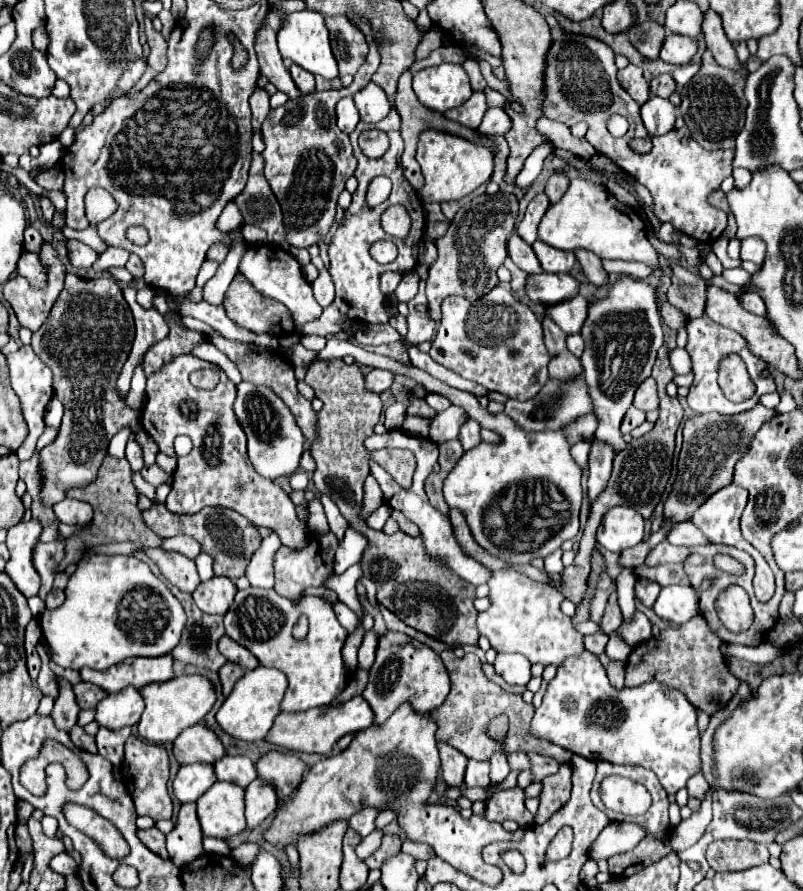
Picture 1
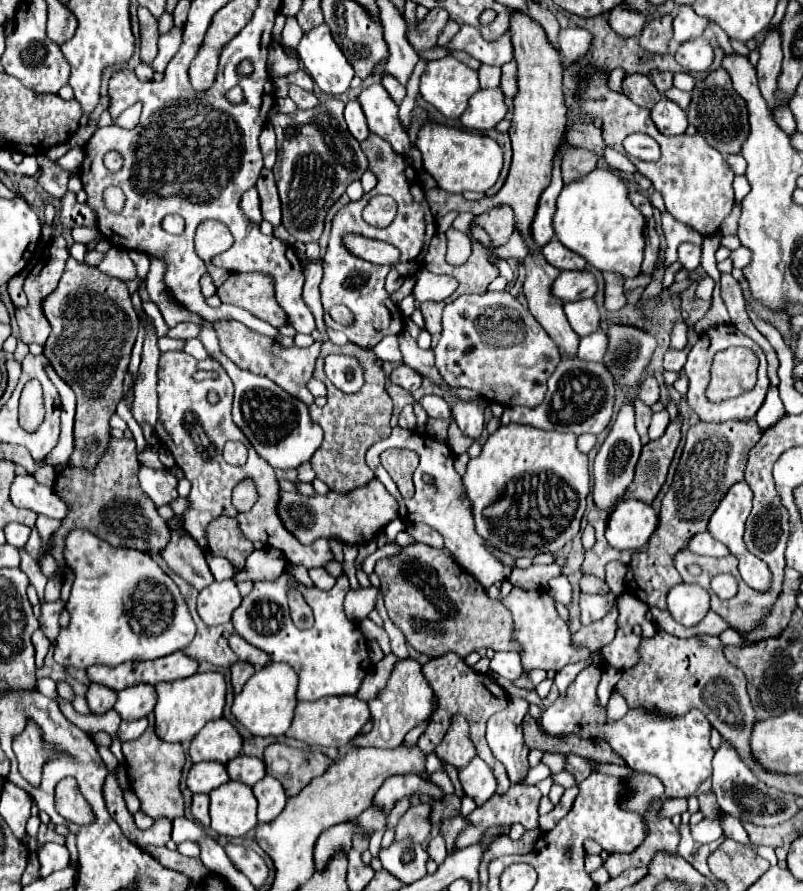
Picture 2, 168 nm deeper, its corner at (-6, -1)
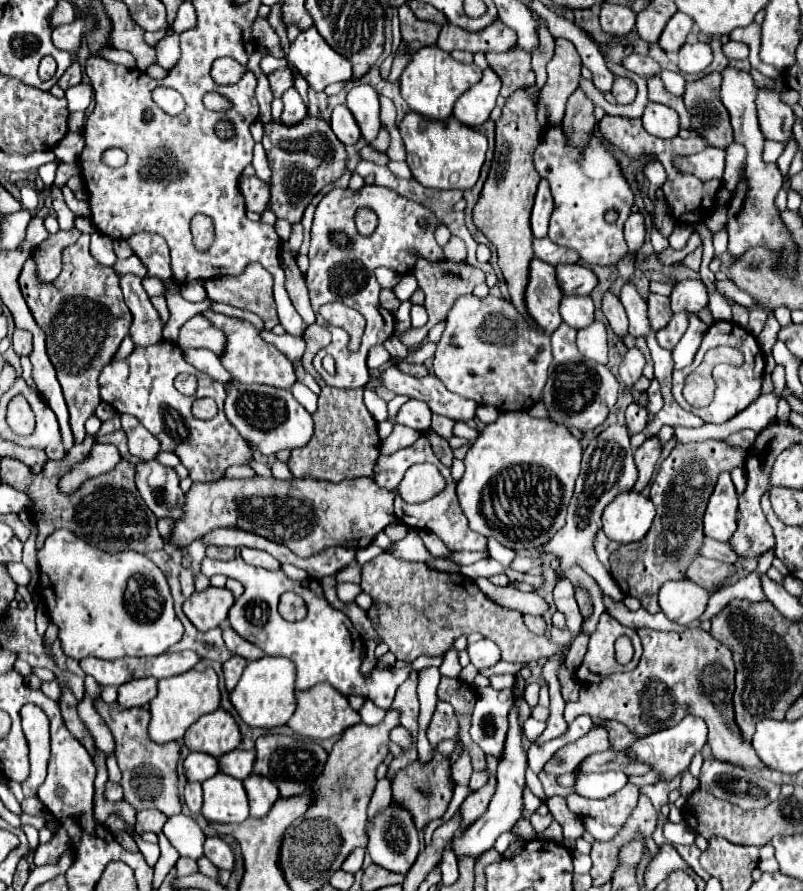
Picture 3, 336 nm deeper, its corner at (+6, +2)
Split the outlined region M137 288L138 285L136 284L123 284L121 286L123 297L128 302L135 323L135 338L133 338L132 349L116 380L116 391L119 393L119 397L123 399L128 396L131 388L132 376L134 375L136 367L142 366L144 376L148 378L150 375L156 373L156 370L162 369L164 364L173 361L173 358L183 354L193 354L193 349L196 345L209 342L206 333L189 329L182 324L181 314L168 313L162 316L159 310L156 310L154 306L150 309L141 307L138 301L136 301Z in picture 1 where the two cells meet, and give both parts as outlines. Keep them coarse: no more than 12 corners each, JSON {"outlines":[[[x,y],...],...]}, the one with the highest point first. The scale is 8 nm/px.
{"outlines":[[[136,284],[121,286],[135,323],[132,349],[116,380],[128,396],[134,371],[149,346],[164,339],[167,321],[136,301]],[[164,314],[168,336],[149,346],[146,378],[173,358],[193,354],[206,333],[182,324],[181,314]]]}

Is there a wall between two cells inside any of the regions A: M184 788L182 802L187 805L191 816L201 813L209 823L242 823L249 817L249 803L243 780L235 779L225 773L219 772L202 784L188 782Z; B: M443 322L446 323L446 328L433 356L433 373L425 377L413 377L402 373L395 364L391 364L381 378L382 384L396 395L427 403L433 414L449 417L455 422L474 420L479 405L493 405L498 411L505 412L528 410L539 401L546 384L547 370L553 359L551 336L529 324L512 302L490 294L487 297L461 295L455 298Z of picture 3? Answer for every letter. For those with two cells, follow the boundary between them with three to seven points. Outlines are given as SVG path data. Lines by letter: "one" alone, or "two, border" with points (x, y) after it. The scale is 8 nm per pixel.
A: two, border (202, 784), (202, 798), (201, 812)
B: two, border (433, 373), (450, 390), (479, 404)

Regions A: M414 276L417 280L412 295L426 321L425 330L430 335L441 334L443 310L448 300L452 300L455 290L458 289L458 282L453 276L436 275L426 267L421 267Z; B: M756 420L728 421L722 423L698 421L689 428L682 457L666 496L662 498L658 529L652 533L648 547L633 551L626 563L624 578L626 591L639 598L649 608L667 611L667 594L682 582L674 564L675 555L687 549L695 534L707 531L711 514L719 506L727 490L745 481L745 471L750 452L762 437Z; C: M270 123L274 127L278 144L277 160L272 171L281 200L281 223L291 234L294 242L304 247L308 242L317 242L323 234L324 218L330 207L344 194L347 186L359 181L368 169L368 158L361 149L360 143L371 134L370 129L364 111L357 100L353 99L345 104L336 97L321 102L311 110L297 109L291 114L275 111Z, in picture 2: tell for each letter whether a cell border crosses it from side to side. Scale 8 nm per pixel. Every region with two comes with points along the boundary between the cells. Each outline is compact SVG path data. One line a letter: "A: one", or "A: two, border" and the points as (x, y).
A: two, border (447, 301), (428, 300), (418, 305)
B: one
C: two, border (345, 104), (342, 115), (347, 130), (359, 143)

